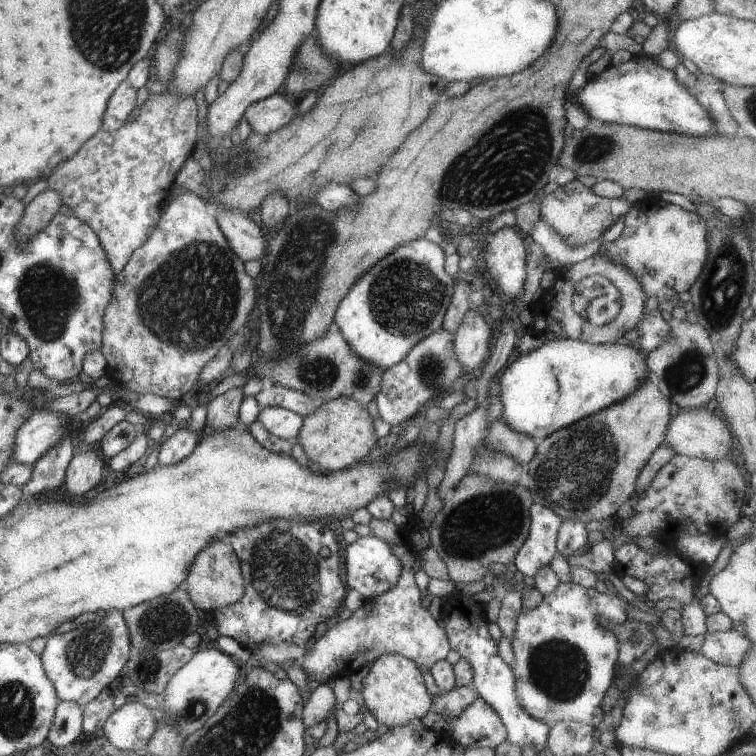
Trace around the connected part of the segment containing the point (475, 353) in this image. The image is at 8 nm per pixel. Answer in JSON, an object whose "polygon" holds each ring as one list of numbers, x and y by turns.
{"polygon":[[469,308,454,332,455,360,463,372,471,372,479,367,489,352,487,342,490,329,484,321,484,315,478,313,476,308]]}

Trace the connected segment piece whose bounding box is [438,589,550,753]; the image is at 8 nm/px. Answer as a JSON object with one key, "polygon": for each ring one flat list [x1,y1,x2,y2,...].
{"polygon":[[455,589,441,600,442,609,438,621,445,631,450,649,455,650,471,666,473,678,470,686,497,713,506,728,506,740,517,748,533,746,535,753,546,753,546,736,550,727,545,722,529,716,517,704,513,673,497,654,497,644,487,632,488,620,483,605,475,602,473,595]]}

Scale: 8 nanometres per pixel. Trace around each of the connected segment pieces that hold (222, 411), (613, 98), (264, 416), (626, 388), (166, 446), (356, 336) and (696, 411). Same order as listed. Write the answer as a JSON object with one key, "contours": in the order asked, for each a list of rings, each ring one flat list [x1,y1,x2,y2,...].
{"contours":[[[241,388,227,390,206,406,206,430,233,428,238,423,238,408,244,399]],[[633,55,626,62,607,65,571,94,571,100,590,119,685,136,716,134,709,112,699,106,693,92,676,82,673,70,663,68,648,55]],[[267,407,260,409,256,420,277,438,295,439,301,428,303,417,285,408]],[[548,340,539,348,521,354,502,372,497,391,503,408,501,420,513,432,538,441,583,416,619,402,648,377,651,377,649,370,633,344]],[[181,425,165,442,161,442,156,464,173,466,173,464,181,462,195,448,198,439,199,435,193,434,191,430,183,428]],[[424,238,405,242,385,258,375,262,353,282,353,286,347,290,335,309,332,327,339,329,355,356,385,370,403,360,409,348,419,340,442,328,442,320,453,294,454,277,445,272,446,256,441,248,442,245,438,246]],[[699,407,679,409,676,416,671,417,662,444,669,446,675,455,685,455,707,460,719,460,729,456,732,445,732,434,727,430,725,422,719,419,717,411,711,408]]]}

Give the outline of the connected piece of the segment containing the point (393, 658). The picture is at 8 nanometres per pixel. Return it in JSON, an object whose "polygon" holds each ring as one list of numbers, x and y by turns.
{"polygon":[[382,654,368,665,369,670,361,680,361,696,367,710,378,723,388,728,405,726,411,720,421,720,432,709,432,696,429,694,417,665,408,658,396,654]]}

